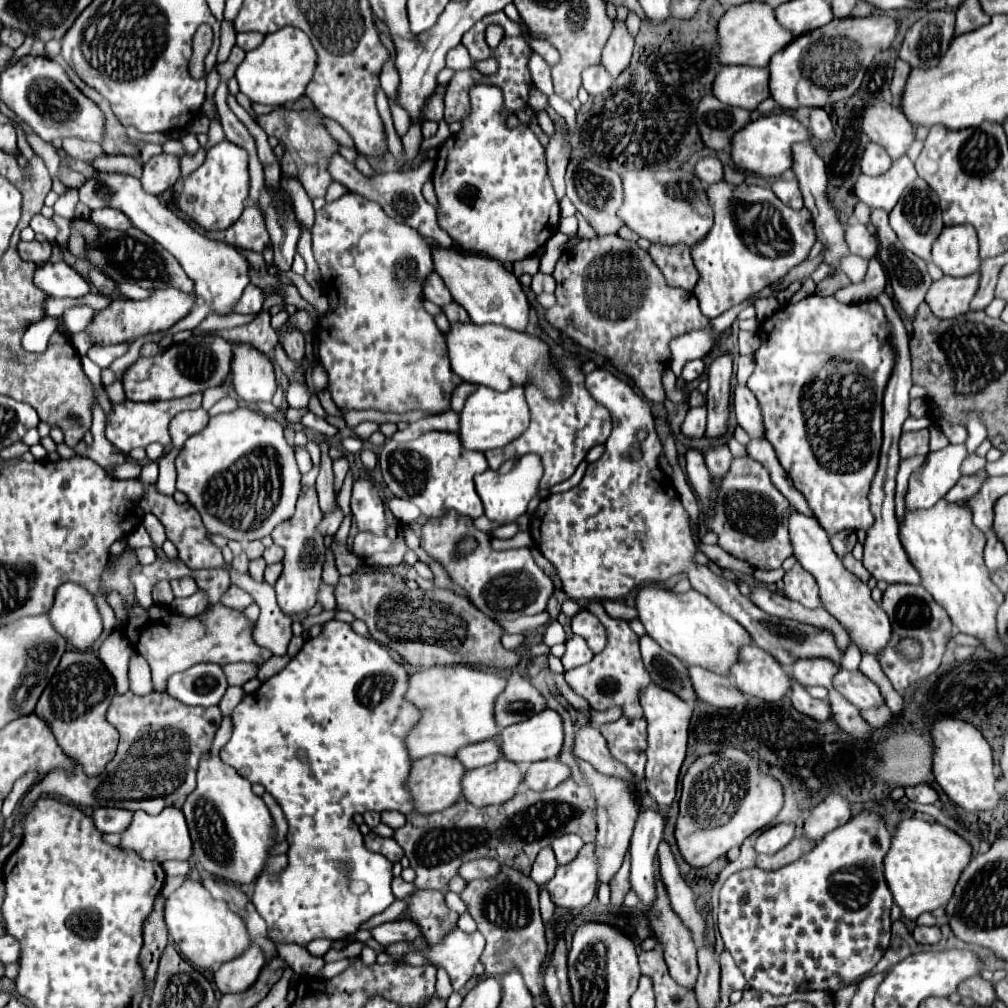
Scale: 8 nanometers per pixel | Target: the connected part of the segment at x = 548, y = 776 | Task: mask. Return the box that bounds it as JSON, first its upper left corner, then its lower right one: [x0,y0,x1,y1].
[524,759,570,791]

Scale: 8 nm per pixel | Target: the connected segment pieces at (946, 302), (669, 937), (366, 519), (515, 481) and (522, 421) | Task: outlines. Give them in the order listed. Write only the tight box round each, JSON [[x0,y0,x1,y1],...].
[[926,273,980,319],[652,873,698,989],[350,479,388,537],[474,455,542,525],[460,387,530,451]]

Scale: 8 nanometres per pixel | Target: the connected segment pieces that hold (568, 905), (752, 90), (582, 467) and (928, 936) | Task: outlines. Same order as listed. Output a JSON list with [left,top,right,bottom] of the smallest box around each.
[[544,843,596,909],[714,65,770,111],[550,460,588,493],[914,927,942,945]]

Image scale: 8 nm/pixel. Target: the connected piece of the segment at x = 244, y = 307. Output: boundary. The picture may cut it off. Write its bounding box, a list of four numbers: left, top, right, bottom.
[232,283,264,315]

